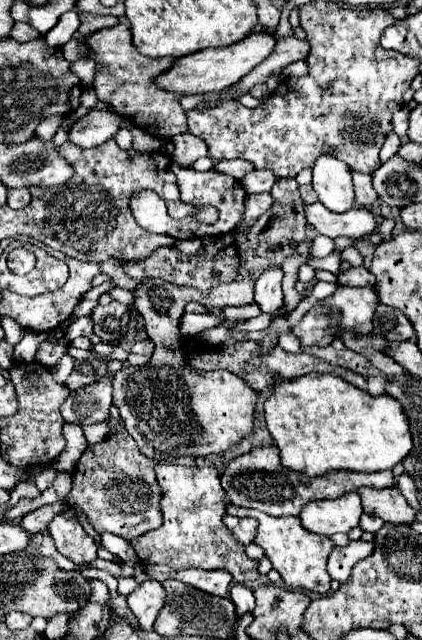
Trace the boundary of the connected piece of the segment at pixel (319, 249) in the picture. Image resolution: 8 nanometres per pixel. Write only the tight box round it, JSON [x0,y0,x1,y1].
[311,235,335,258]

